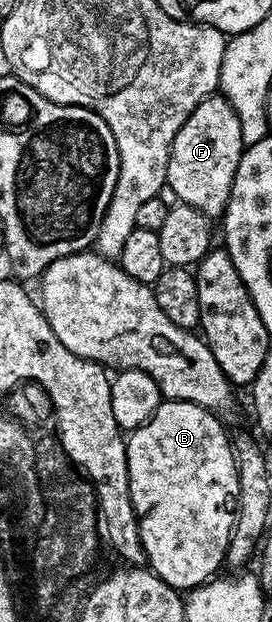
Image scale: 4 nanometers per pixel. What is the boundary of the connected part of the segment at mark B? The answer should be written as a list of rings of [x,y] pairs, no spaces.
[[[166,400],[159,404],[153,416],[137,430],[126,438],[126,459],[128,460],[128,480],[132,492],[132,504],[138,517],[140,528],[140,540],[144,544],[146,562],[155,576],[164,580],[172,589],[179,592],[189,592],[195,586],[203,585],[223,569],[226,561],[226,550],[230,547],[230,534],[234,530],[234,520],[238,509],[238,462],[234,458],[234,447],[231,435],[226,435],[226,430],[221,426],[219,415],[205,410],[203,406],[197,406],[191,402],[175,402]]]

